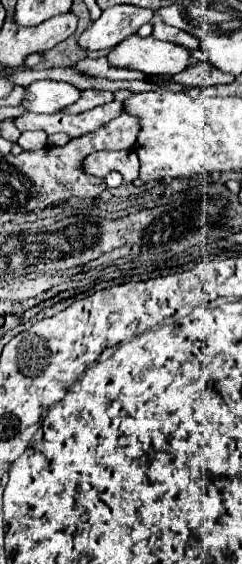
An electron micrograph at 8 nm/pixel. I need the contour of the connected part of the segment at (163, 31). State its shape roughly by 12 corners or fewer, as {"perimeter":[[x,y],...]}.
{"perimeter":[[157,21],[153,37],[189,51],[199,47],[193,35]]}

